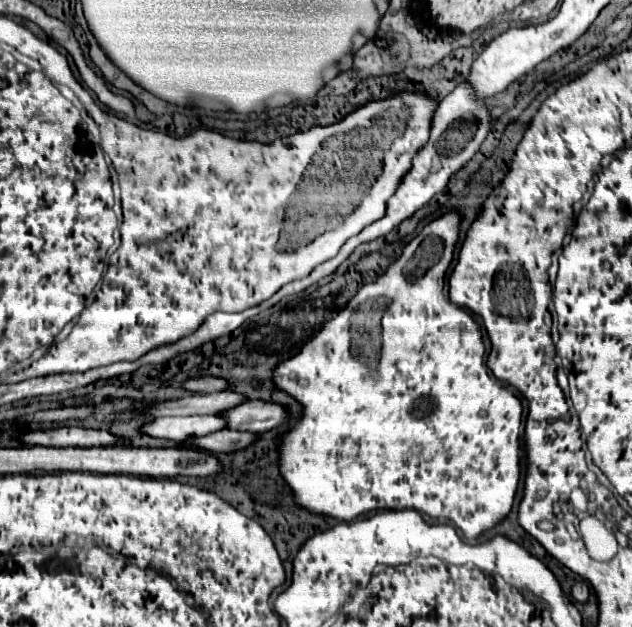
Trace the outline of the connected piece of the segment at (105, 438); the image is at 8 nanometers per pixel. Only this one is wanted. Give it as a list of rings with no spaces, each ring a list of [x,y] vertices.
[[[60,427],[50,431],[32,431],[20,437],[24,445],[50,445],[50,447],[106,447],[118,445],[122,437],[110,431],[82,429],[82,427]]]

